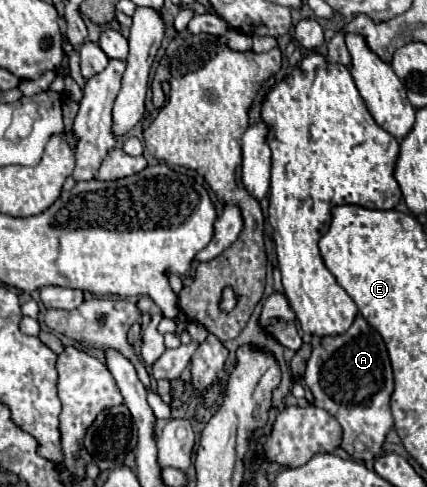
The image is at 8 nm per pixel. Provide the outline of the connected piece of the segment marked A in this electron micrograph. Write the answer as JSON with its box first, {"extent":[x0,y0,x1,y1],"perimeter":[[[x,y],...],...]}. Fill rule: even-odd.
{"extent":[305,315,393,463],"perimeter":[[[359,315],[347,333],[323,337],[307,361],[305,383],[313,393],[313,403],[329,411],[343,427],[341,449],[355,461],[373,463],[393,427],[389,409],[393,371],[381,335]]]}

